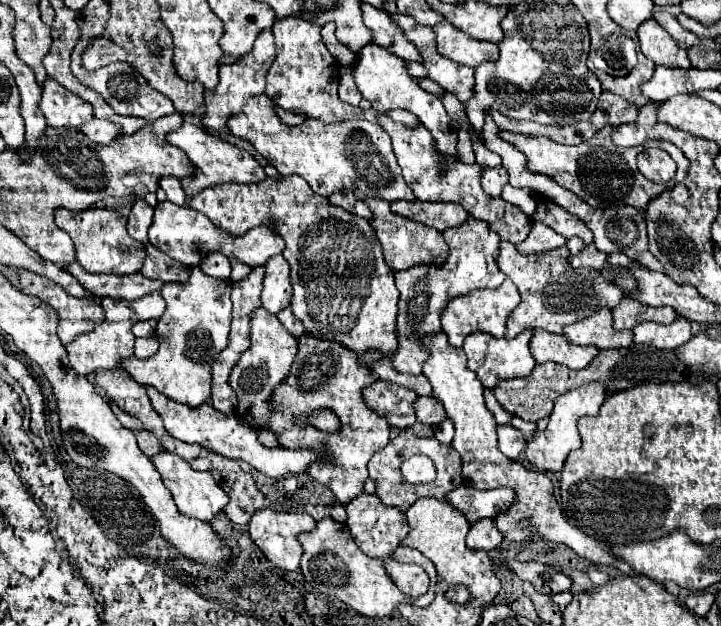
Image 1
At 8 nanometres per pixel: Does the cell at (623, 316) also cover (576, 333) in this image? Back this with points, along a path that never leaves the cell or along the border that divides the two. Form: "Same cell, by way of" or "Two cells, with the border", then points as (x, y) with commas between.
Two cells, with the border (611, 309), (613, 316), (613, 325), (616, 330), (633, 330)

